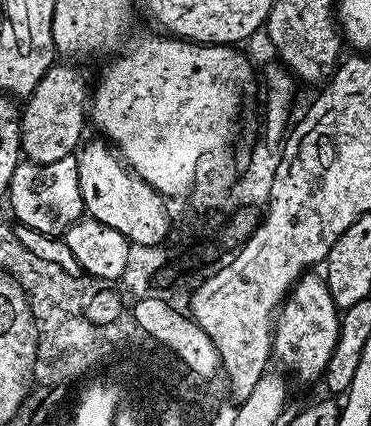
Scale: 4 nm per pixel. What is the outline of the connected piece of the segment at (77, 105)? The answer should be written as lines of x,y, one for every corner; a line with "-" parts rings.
54,64
52,69
39,79
35,91
29,94
21,110
21,151
34,165
55,163
55,159
70,156
82,144
81,132
87,129
87,106
91,101
90,86
85,86
85,77
69,65

